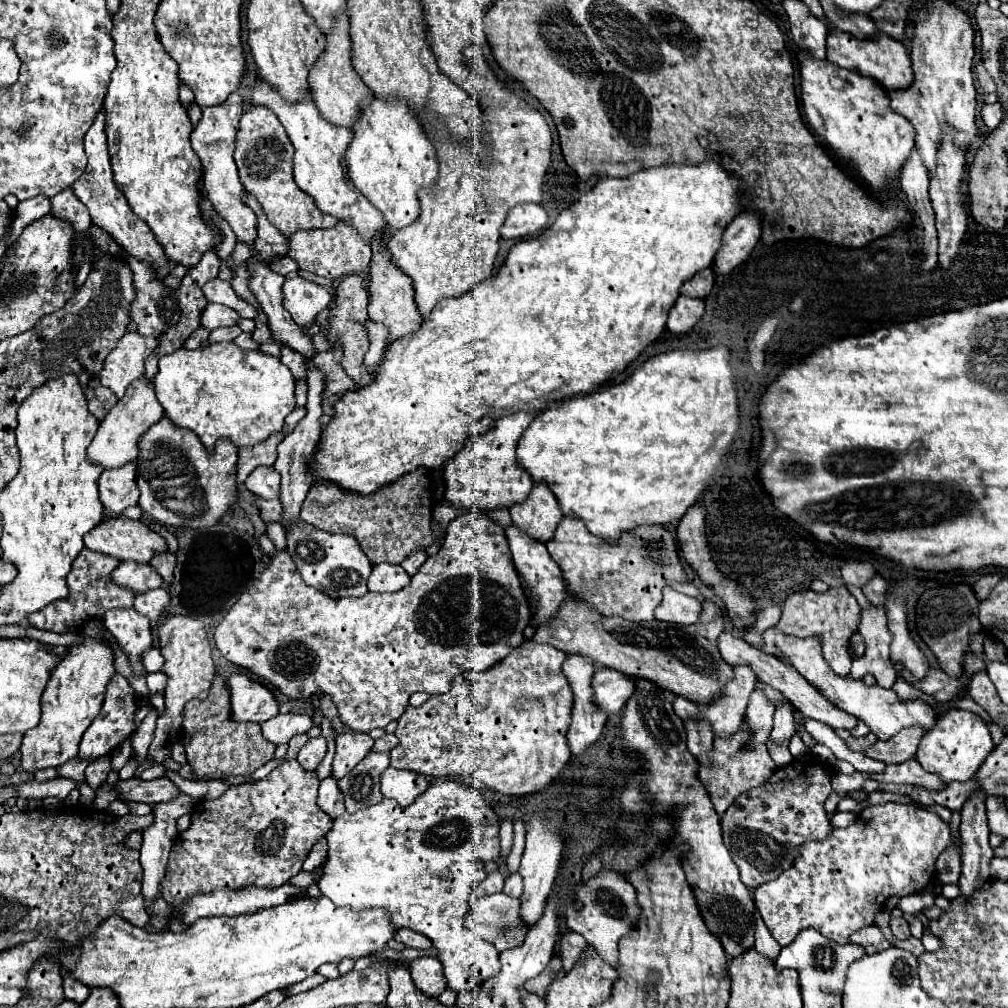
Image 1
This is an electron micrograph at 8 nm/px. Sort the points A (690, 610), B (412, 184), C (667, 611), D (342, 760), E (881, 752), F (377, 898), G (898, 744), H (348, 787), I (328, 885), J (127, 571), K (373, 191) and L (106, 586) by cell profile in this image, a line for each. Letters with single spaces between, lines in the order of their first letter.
A C
B K
D
E G
F I
H
J
L

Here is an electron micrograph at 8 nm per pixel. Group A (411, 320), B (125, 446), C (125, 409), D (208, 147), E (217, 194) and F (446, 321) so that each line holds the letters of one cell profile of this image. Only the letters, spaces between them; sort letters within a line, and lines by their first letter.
A
B C
D E
F

